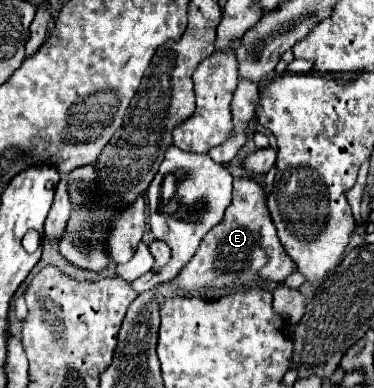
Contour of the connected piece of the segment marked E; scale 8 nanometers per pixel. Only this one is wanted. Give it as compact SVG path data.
M239 178L233 182L233 202L227 208L221 224L217 224L201 242L191 262L179 272L173 284L183 294L197 294L205 286L235 290L237 286L249 286L257 280L271 280L281 284L293 270L293 260L283 250L277 230L271 222L263 186L251 178Z

